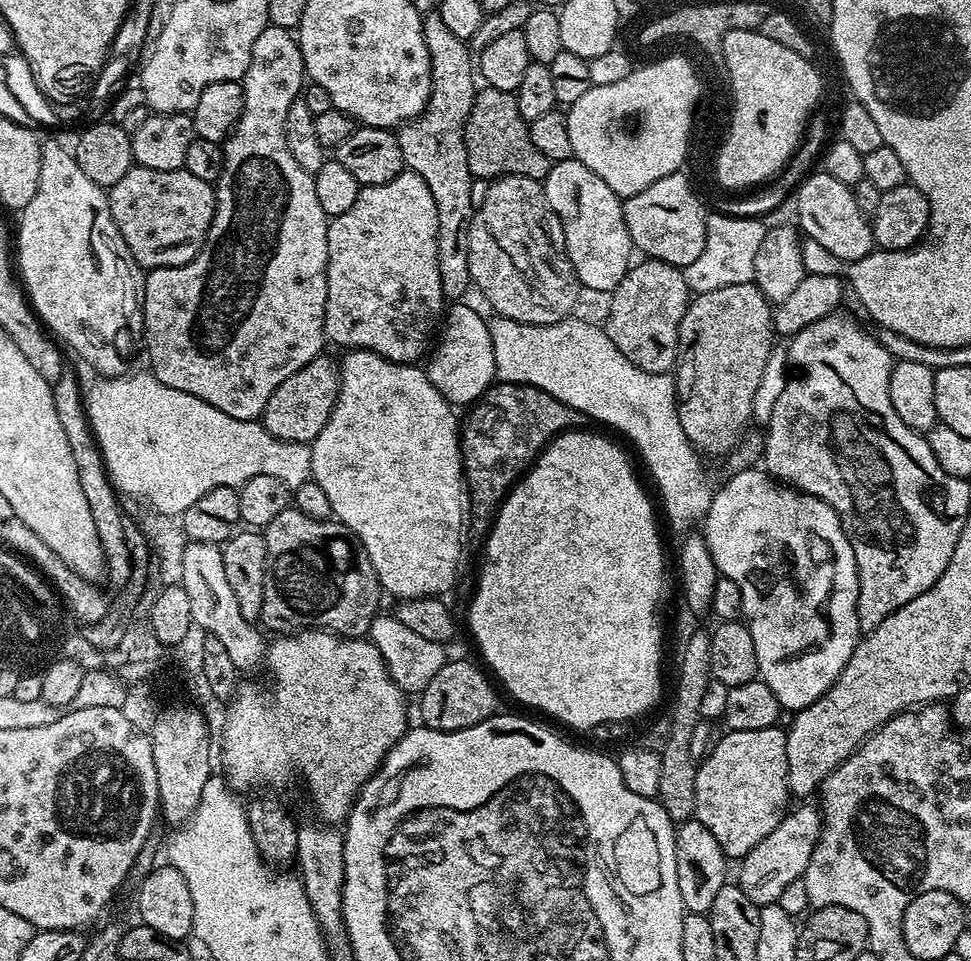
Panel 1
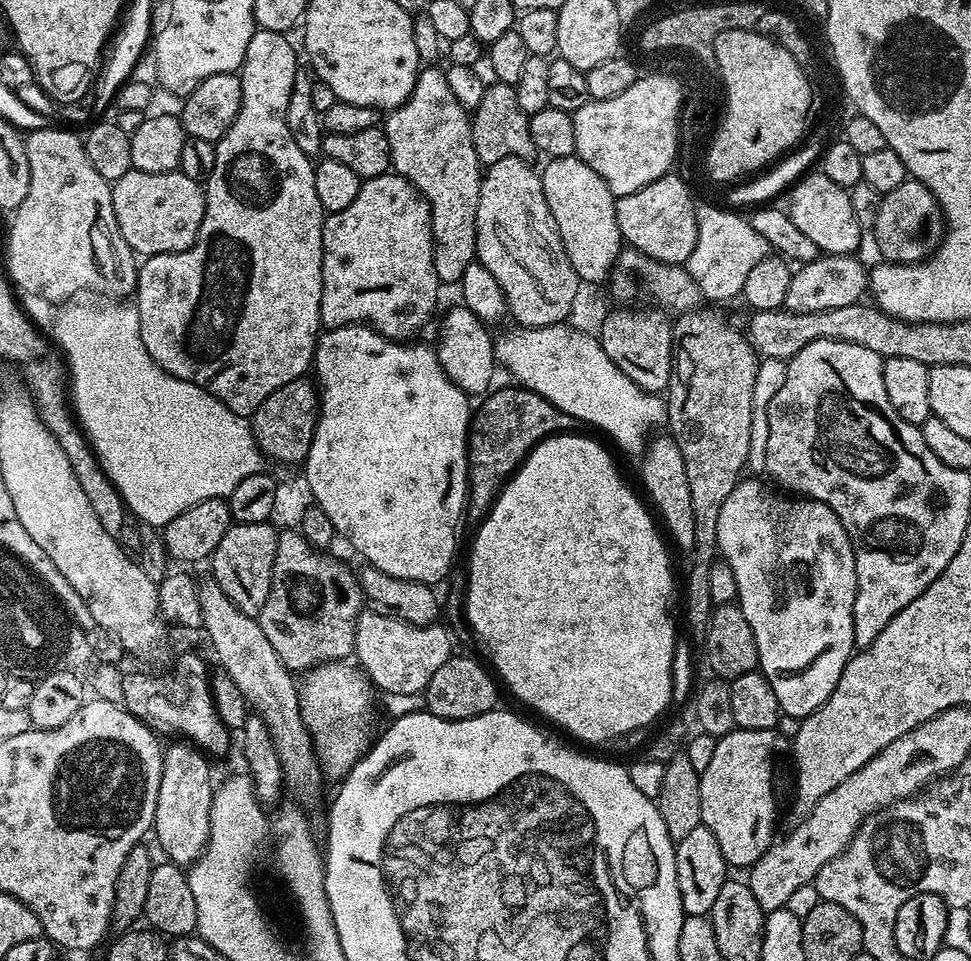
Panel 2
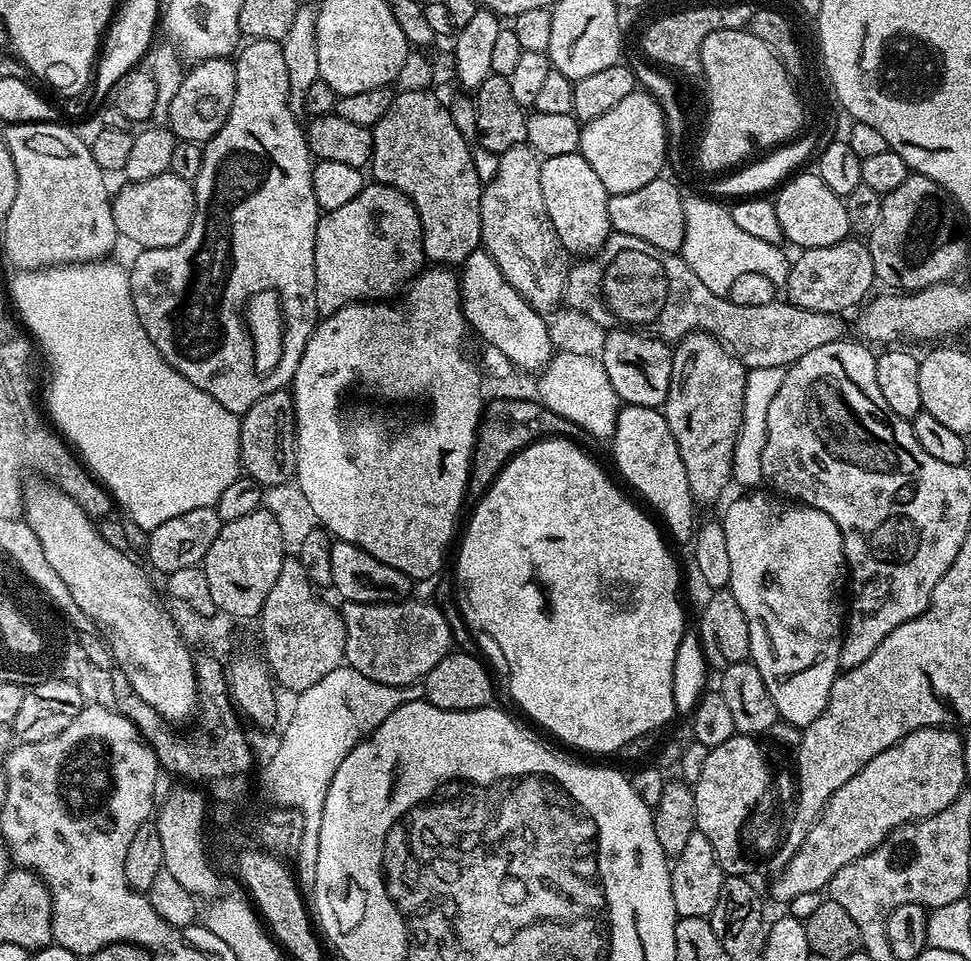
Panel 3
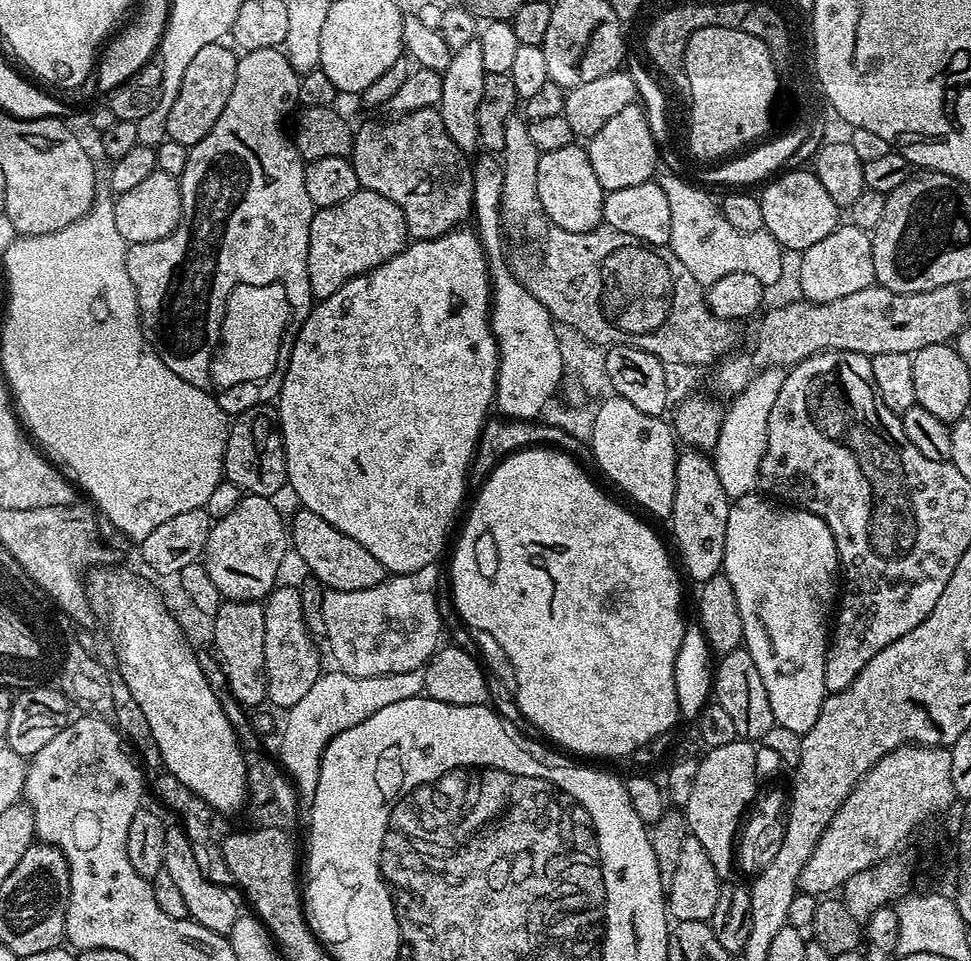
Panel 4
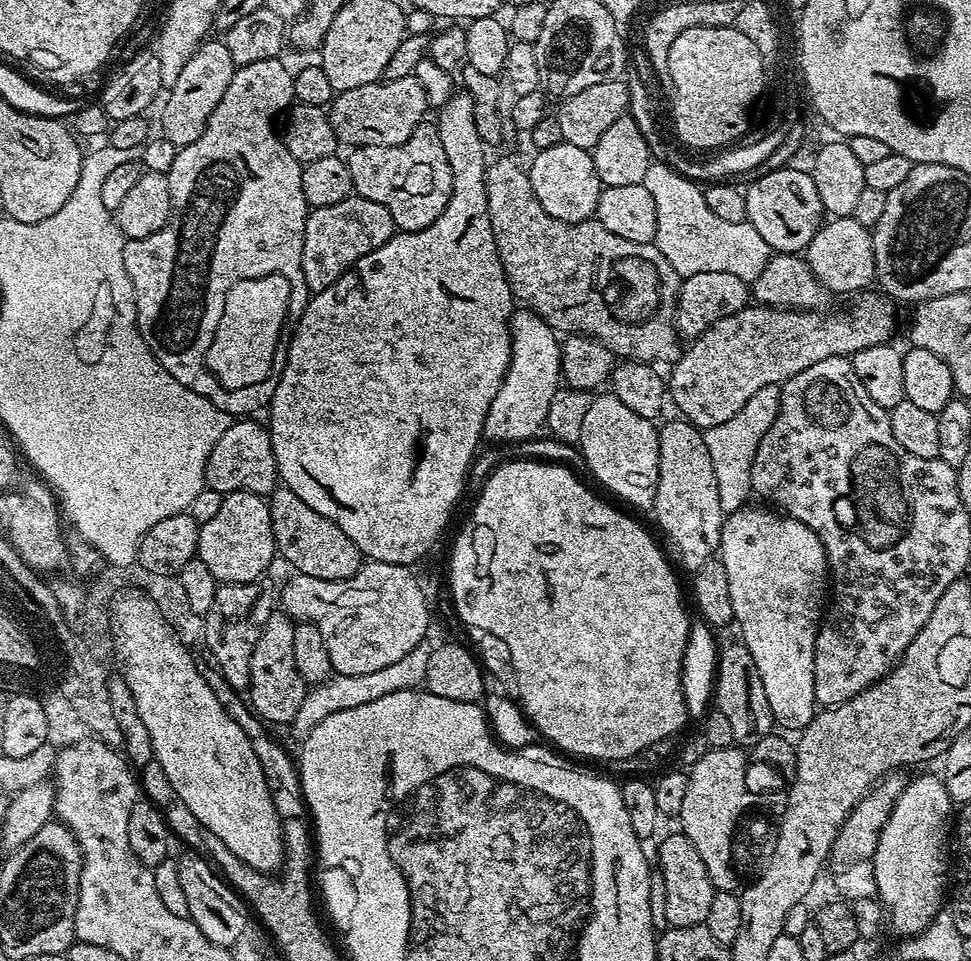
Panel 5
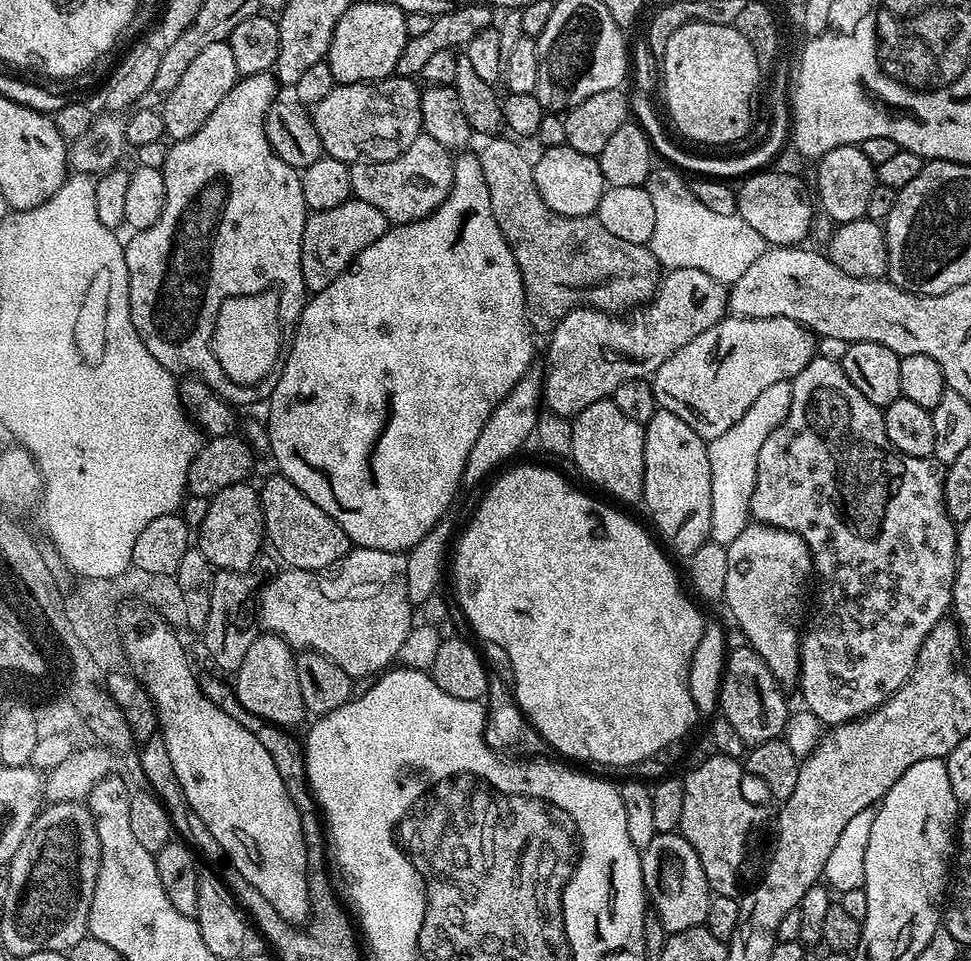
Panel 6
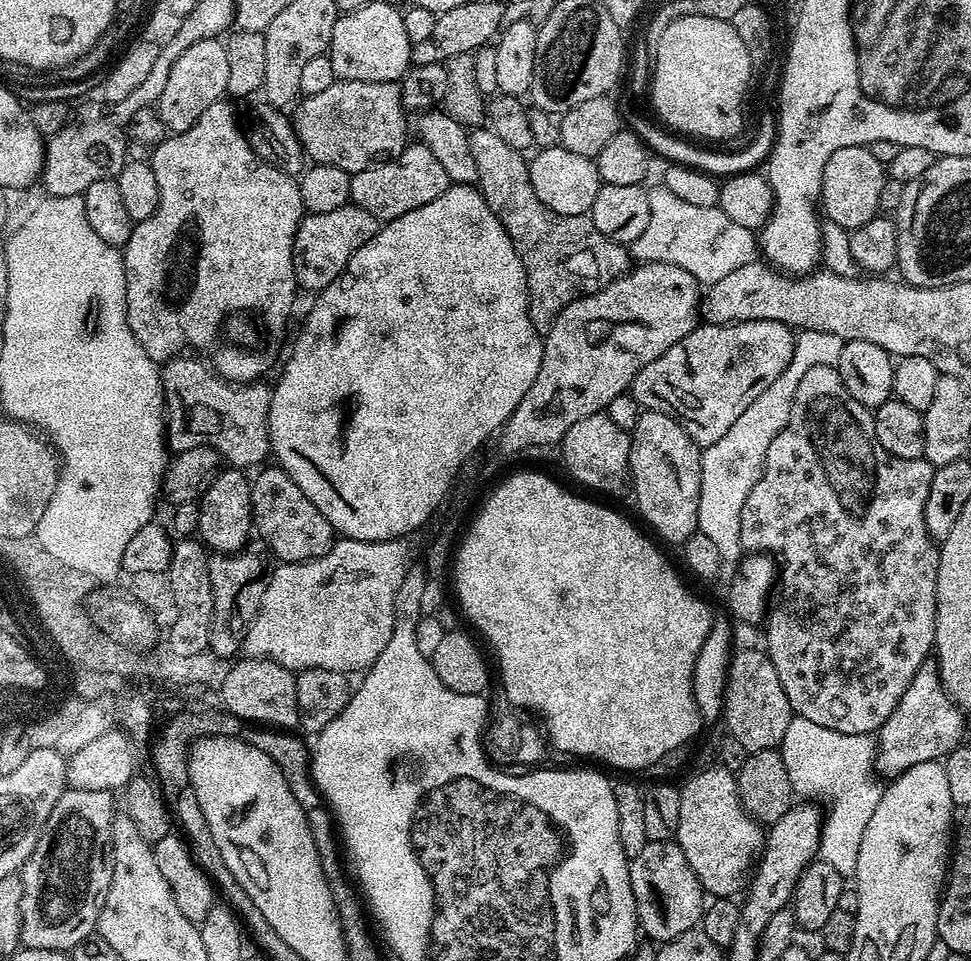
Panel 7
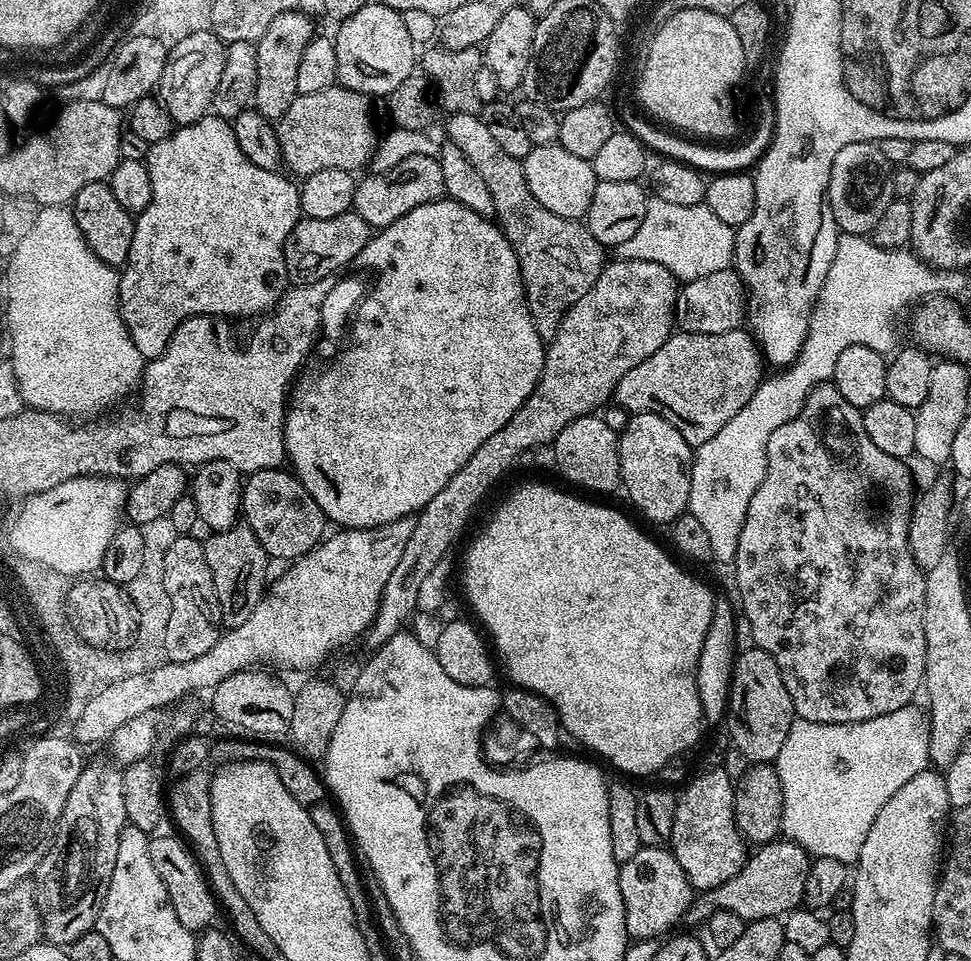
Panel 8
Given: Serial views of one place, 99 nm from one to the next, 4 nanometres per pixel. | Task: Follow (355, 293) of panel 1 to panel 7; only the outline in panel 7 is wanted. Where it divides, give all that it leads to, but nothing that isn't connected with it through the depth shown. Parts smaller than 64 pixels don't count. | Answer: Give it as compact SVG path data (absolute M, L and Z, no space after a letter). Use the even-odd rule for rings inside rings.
M351 202L338 210L330 210L330 214L307 213L296 231L292 251L297 285L303 291L305 288L306 291L312 292L311 294L318 294L326 286L330 286L330 282L337 280L347 270L350 258L354 258L354 254L362 250L362 246L366 246L370 238L374 238L377 227L378 221L374 214Z

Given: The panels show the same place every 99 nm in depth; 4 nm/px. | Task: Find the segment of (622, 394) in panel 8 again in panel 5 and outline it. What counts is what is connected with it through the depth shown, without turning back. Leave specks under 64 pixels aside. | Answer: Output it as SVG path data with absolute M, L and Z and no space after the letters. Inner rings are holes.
M864 294L859 297L860 300L853 306L849 312L828 312L829 310L797 310L795 308L774 308L771 306L749 306L743 308L738 314L730 314L726 318L722 318L717 324L712 324L705 332L700 333L691 341L692 344L683 351L680 359L676 361L671 369L672 380L667 381L666 388L670 393L670 400L676 403L676 408L681 417L689 420L691 424L703 430L713 428L714 426L722 426L722 422L734 418L734 414L738 414L738 410L742 410L742 406L746 406L746 402L750 402L750 398L754 398L754 394L758 394L758 390L762 390L762 386L770 386L771 384L783 385L790 378L794 378L794 374L802 374L802 370L806 370L810 366L814 366L814 362L826 362L826 358L834 358L835 356L852 357L858 350L866 350L866 346L878 346L879 344L887 344L893 339L892 335L896 332L896 308L887 295L868 296L872 294Z

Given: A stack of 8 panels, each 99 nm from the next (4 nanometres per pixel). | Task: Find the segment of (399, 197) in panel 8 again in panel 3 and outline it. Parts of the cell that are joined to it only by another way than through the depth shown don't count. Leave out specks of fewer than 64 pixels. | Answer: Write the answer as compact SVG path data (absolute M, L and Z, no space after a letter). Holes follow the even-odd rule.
M404 92L394 95L393 102L372 129L370 176L409 196L420 215L424 235L424 255L436 266L460 266L464 259L481 247L480 193L482 181L474 170L473 145L460 133L448 108L432 92Z

